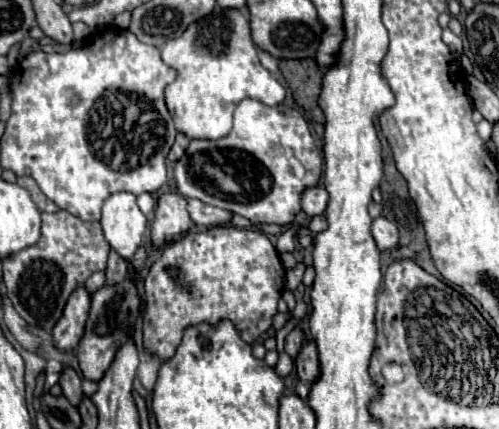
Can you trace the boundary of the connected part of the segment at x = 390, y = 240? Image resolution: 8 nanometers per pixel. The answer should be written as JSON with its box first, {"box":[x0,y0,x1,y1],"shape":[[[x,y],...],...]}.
{"box":[372,216,398,250],"shape":[[[384,216],[374,218],[372,222],[372,236],[376,240],[376,246],[380,250],[390,250],[398,244],[398,228],[394,222],[390,222]]]}

